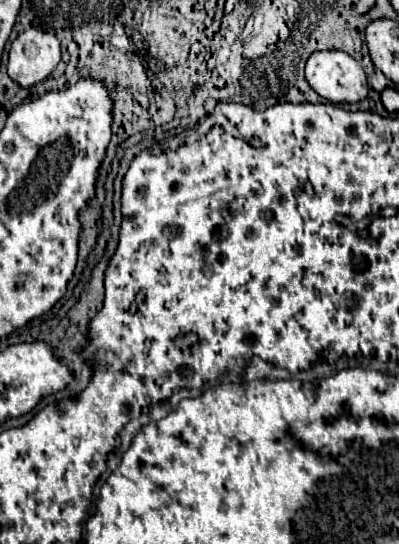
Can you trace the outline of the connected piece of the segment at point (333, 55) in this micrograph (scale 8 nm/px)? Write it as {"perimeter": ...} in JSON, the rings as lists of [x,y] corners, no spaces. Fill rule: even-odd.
{"perimeter":[[[317,51],[305,67],[309,85],[331,103],[357,103],[367,97],[363,67],[343,51]]]}

